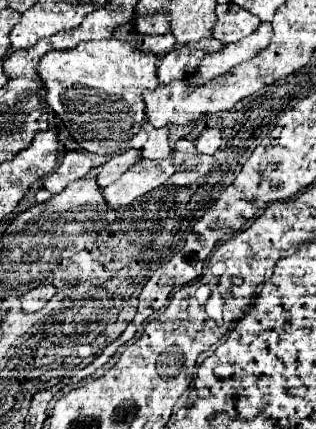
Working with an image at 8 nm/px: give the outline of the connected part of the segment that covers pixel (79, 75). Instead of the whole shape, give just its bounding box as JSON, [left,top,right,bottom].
[38,39,158,153]

